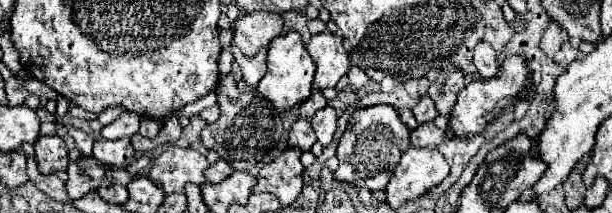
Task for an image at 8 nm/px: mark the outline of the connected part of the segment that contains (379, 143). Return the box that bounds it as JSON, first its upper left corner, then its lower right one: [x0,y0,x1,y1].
[333,104,409,192]

